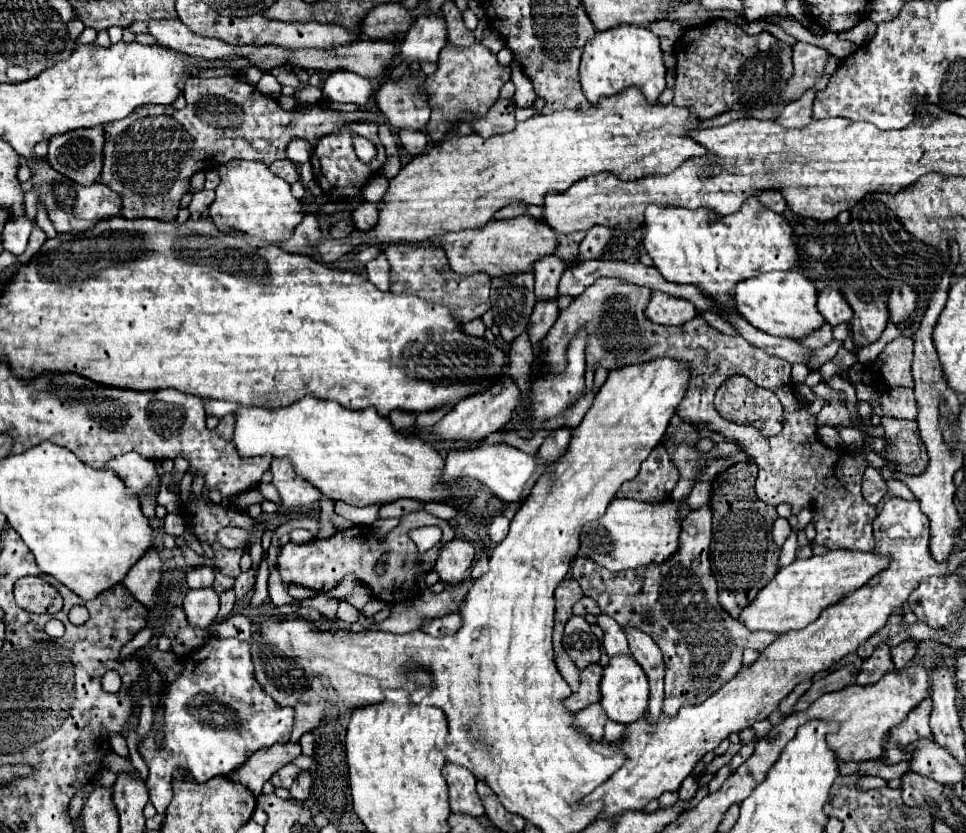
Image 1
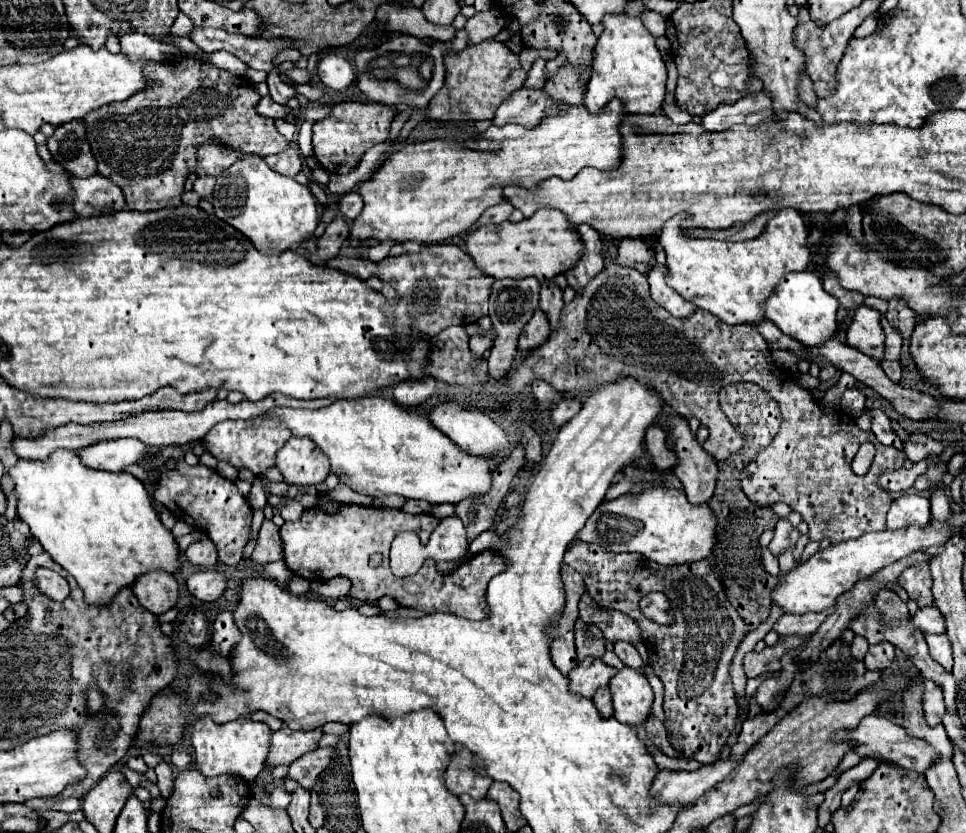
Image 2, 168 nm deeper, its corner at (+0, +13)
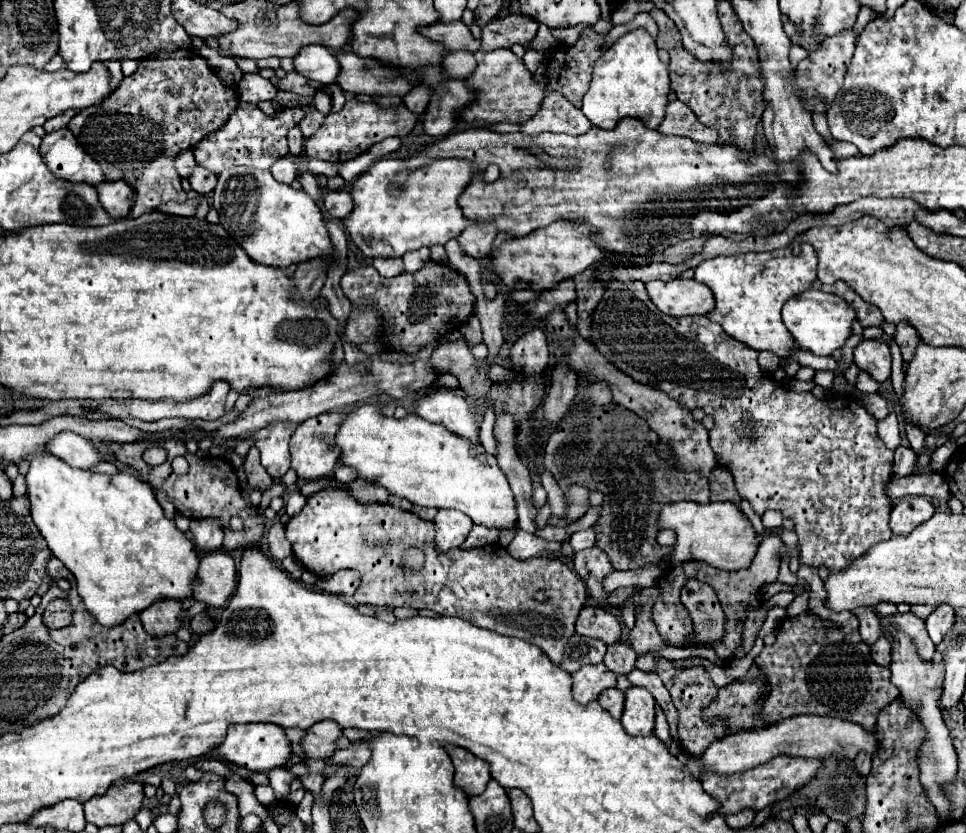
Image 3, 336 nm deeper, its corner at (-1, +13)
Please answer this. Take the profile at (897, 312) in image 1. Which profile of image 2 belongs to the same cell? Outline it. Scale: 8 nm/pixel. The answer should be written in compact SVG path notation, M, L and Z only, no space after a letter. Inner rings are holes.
M895 298L895 300L889 300L889 310L885 312L885 318L889 320L889 324L893 328L897 328L903 338L907 340L915 328L915 312L907 306L907 302L901 298Z

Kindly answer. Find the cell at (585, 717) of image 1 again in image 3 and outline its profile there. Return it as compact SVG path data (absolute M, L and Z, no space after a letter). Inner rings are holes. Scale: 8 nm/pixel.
M608 688L608 690L604 690L604 692L600 694L598 702L610 712L612 718L620 720L622 712L624 712L624 692L622 692L622 690L618 690L618 688Z

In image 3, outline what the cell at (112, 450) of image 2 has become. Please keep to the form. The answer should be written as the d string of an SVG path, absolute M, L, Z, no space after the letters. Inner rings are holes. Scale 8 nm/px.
M60 432L56 434L48 446L46 452L52 456L64 460L72 468L92 468L102 460L102 454L88 442L86 438L74 434L74 432Z

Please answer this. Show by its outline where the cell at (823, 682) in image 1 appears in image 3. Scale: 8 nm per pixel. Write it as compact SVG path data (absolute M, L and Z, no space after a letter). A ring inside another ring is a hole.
M856 608L852 614L856 614L856 618L860 620L860 634L862 634L864 642L874 644L874 640L880 638L880 634L882 634L878 616L868 608Z

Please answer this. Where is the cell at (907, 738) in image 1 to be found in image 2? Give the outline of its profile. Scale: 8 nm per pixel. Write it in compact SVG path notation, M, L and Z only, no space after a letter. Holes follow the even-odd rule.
M925 680L923 682L925 690L923 690L923 716L925 716L925 722L929 726L937 726L943 716L945 716L945 704L943 704L943 694L941 694L941 686L937 686L935 682L931 680Z

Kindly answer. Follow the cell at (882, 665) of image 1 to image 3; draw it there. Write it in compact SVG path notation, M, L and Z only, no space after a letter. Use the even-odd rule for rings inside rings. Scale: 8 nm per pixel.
M880 636L874 644L872 644L872 658L876 664L880 666L888 666L890 664L890 642L886 636Z

